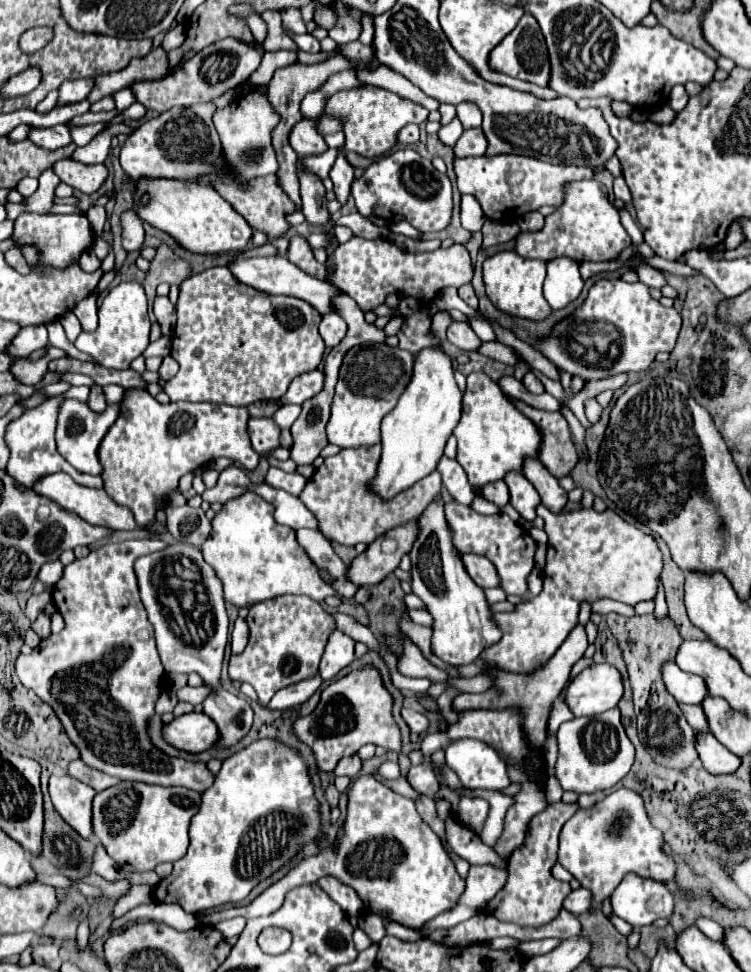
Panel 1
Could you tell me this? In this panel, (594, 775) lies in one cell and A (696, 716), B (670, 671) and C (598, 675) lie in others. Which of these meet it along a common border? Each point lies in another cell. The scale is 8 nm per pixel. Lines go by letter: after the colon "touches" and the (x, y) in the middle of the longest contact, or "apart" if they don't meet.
A: apart
B: apart
C: touches (597, 714)

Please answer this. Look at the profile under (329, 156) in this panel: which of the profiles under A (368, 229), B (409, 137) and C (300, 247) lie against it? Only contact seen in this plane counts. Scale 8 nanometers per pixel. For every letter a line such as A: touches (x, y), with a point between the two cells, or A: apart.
A: apart
B: apart
C: apart

